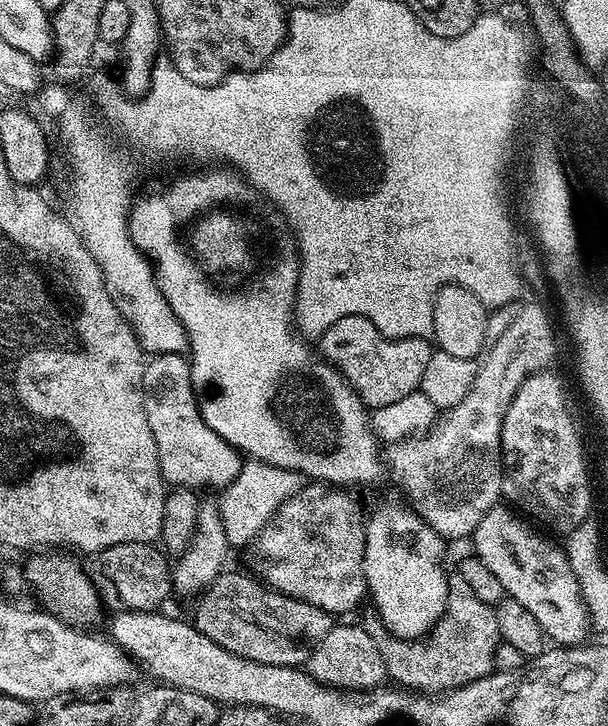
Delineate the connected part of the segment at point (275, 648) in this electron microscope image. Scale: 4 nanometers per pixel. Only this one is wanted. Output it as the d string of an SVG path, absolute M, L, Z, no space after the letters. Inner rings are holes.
M225 570L200 593L196 604L196 629L206 638L247 660L270 666L300 668L307 665L310 654L330 634L333 613L305 600L295 600L265 586L244 572Z

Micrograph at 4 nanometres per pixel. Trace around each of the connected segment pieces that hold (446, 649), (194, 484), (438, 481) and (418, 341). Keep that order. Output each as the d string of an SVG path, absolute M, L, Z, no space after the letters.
M459 574L449 575L448 597L444 613L440 616L436 627L427 636L422 636L419 640L403 640L393 636L372 610L368 610L368 613L365 614L362 626L366 630L366 634L370 634L370 638L374 638L374 646L378 646L378 654L382 654L382 662L388 671L387 679L393 685L405 690L419 690L425 694L449 692L455 688L466 686L483 676L492 675L496 662L496 648L502 643L495 607L482 602L482 598L477 598L474 595L474 589L466 582L466 578L462 578Z
M178 352L153 355L145 363L142 386L146 422L150 422L154 446L158 446L158 462L165 485L193 490L222 490L234 482L242 463L241 453L230 446L230 442L214 434L210 426L206 426L200 413L200 404L196 400L196 391L192 389L191 363Z
M526 304L518 307L514 319L506 326L505 333L497 335L491 341L486 355L479 361L476 377L462 402L447 409L436 423L423 434L406 436L395 441L386 452L386 468L396 479L398 487L404 491L403 499L413 512L420 515L433 530L449 541L471 537L473 530L482 522L482 518L491 508L501 503L502 462L500 461L500 431L502 418L518 386L526 377L543 372L556 356L556 340L548 316L549 311L538 304Z
M350 314L346 318L338 318L334 326L320 335L318 351L345 376L349 386L359 394L361 402L375 410L402 402L402 398L419 389L426 362L430 362L434 348L422 337L388 339L369 318Z

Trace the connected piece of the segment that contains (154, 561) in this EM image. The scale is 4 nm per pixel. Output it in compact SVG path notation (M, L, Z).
M122 542L122 546L110 546L95 553L90 575L105 605L117 600L119 607L129 612L154 612L167 596L173 595L172 568L167 559L155 543Z

